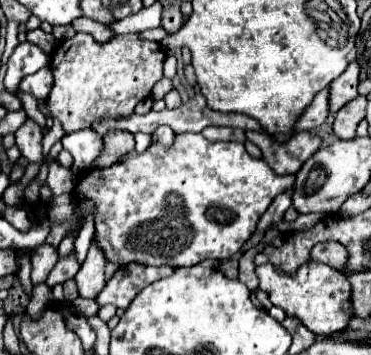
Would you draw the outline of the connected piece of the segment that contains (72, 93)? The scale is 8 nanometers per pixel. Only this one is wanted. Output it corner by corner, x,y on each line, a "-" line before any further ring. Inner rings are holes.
77,34
71,40
59,42
59,48
51,54
51,70
55,76
53,90
47,98
47,104
51,108
53,118
57,118
63,124
65,132
75,132
89,128
95,120
101,120
105,116
129,116
133,114
133,108
139,100
145,100
151,96
151,88
155,82
163,78
163,60
165,60
165,50
157,42
141,40
139,34
125,34
125,36
115,36
107,44
99,44
93,40
89,34

